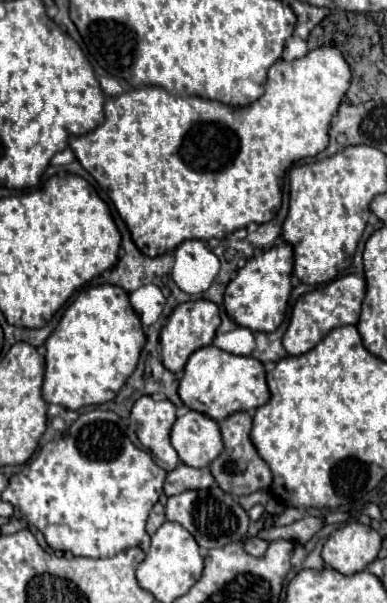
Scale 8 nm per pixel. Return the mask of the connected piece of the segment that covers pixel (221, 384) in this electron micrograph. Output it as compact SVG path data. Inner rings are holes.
M206 345L190 355L178 393L186 407L206 413L216 421L222 421L238 411L258 409L270 399L264 365L254 357L232 355L218 349L216 345Z

